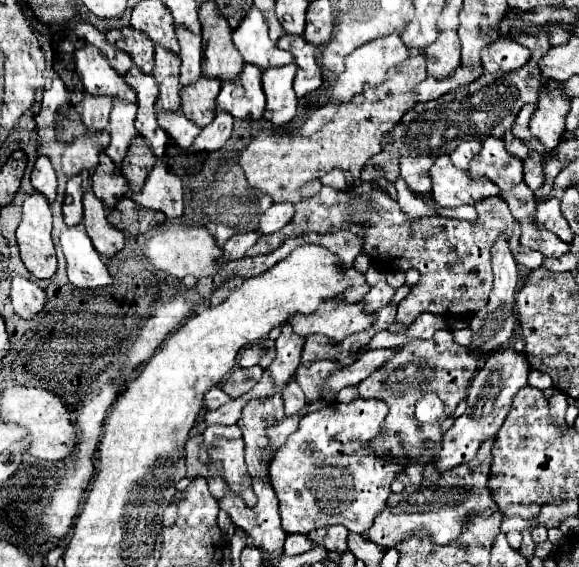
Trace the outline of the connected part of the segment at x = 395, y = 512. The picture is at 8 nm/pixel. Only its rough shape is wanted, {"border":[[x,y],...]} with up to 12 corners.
{"border":[[492,441],[470,463],[390,493],[362,537],[384,549],[426,529],[436,545],[470,513],[496,509],[486,489]]}

